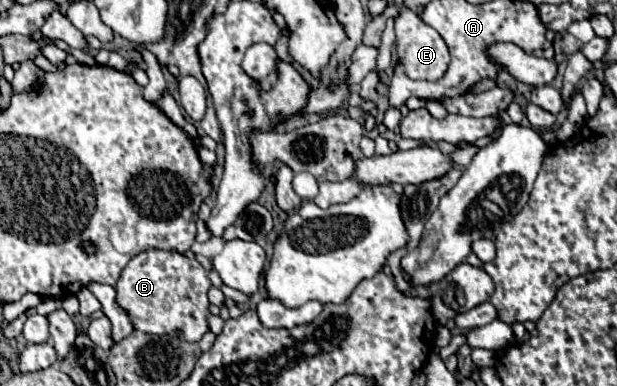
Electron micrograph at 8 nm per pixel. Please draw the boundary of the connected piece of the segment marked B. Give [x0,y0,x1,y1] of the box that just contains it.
[115,250,211,342]

